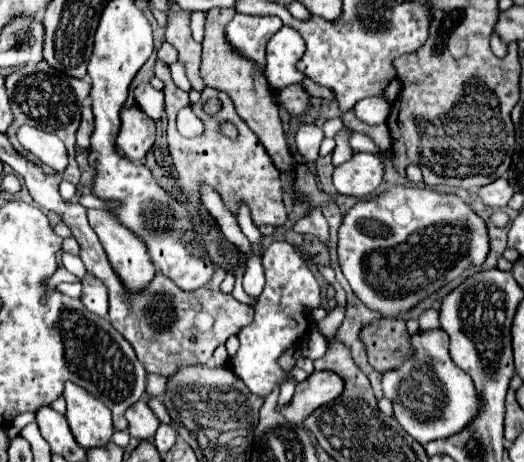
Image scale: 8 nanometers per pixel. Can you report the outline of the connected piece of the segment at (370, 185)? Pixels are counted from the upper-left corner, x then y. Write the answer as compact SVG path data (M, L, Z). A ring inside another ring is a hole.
M355 152L349 162L335 168L335 188L343 196L367 198L375 194L384 174L384 164L377 154Z

